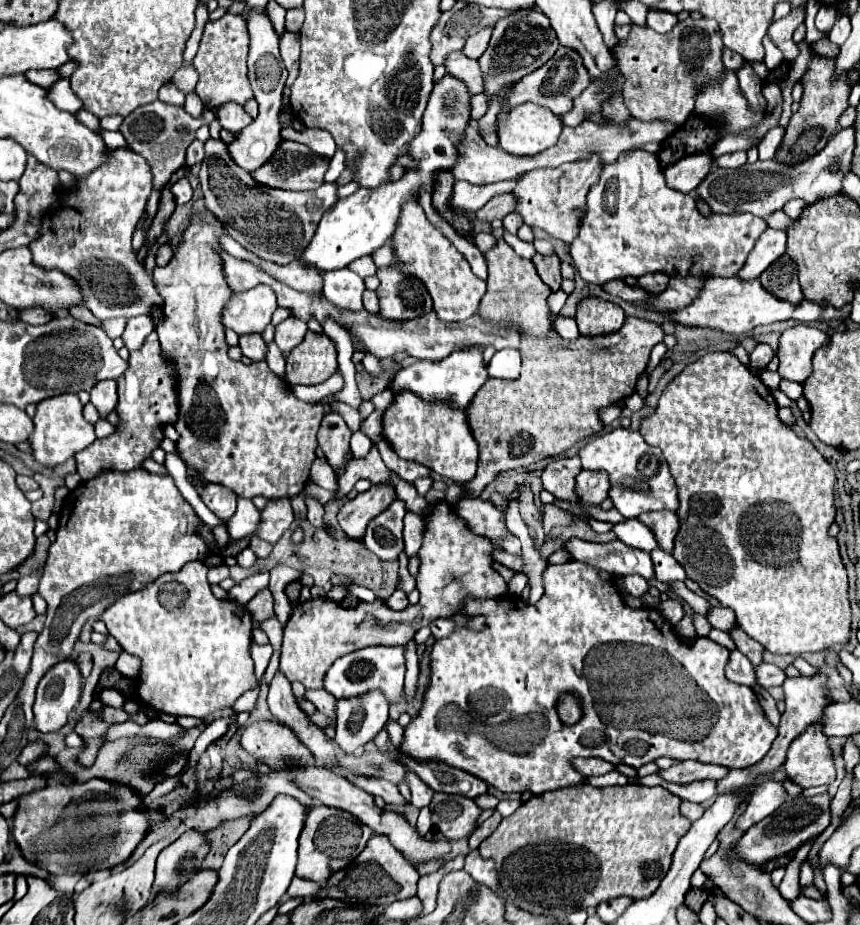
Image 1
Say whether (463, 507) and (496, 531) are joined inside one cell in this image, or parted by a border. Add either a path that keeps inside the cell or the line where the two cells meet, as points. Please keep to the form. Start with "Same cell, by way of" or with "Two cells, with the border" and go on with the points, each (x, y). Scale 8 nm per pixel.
Same cell, by way of (491, 515)

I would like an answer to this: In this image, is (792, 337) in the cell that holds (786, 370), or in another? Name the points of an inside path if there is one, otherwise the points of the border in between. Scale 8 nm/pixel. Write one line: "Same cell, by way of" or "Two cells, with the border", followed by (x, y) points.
Same cell, by way of (785, 347)

